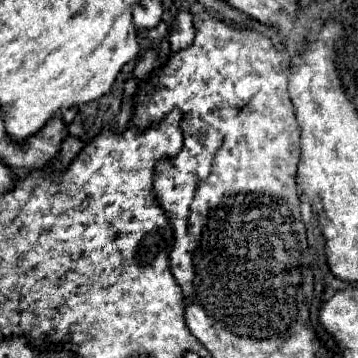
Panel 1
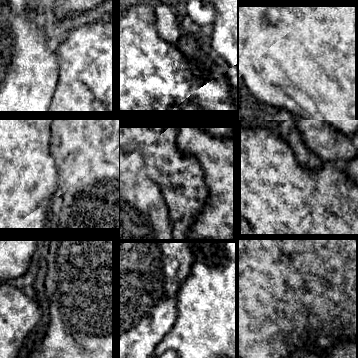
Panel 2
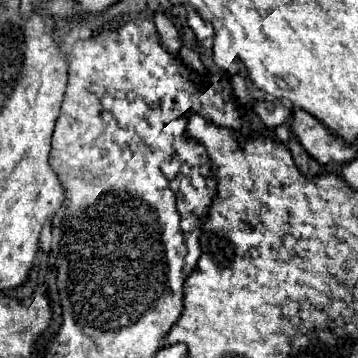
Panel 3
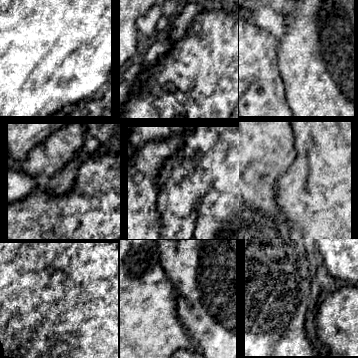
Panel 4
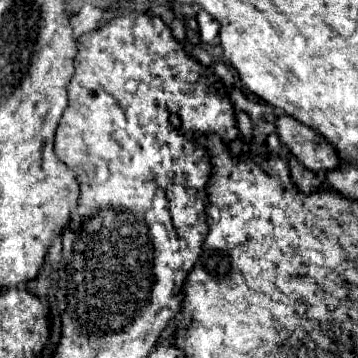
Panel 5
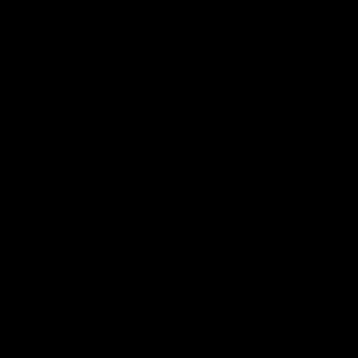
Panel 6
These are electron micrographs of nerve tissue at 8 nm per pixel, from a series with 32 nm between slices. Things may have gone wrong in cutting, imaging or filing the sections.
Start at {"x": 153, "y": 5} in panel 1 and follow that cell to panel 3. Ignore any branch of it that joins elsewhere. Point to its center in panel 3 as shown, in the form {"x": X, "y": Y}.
{"x": 204, "y": 30}

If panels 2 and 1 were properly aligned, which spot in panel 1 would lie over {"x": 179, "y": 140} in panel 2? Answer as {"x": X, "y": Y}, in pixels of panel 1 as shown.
{"x": 178, "y": 137}

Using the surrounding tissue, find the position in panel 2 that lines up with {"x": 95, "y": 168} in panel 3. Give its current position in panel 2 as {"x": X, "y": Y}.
{"x": 95, "y": 155}

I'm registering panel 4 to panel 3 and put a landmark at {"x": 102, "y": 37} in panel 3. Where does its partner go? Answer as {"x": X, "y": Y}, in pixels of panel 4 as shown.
{"x": 244, "y": 26}

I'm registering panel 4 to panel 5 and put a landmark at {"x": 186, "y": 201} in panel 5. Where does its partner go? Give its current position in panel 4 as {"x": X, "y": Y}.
{"x": 180, "y": 208}

